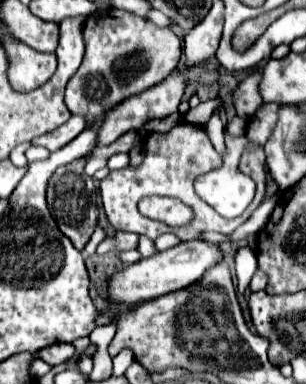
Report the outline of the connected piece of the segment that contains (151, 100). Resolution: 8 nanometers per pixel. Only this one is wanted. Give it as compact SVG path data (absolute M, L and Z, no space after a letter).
M186 75L168 77L160 85L156 85L156 87L152 87L152 89L140 93L140 95L134 95L134 97L128 97L126 101L122 101L116 109L112 109L108 113L108 117L106 117L104 125L102 125L102 131L100 131L98 145L108 145L114 139L118 139L122 133L128 133L130 129L132 131L138 131L150 119L162 119L162 117L168 117L170 113L178 111L178 105L182 101L182 93L184 93L184 87L186 87L186 79L188 79Z

